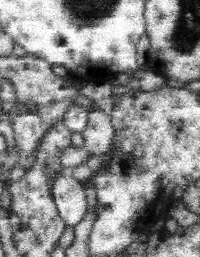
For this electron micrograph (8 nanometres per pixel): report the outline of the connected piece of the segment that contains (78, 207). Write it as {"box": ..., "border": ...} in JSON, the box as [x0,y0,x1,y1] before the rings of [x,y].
{"box":[53,170,88,228],"border":[[[64,170],[55,179],[53,196],[67,226],[75,228],[88,215],[88,198],[85,184],[73,176],[73,171]]]}

